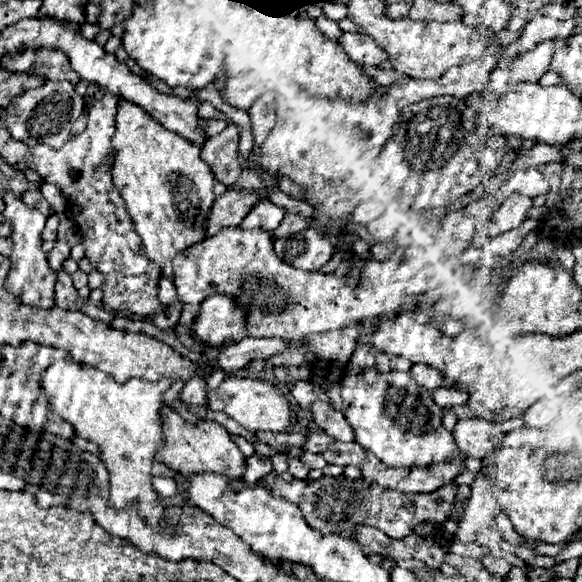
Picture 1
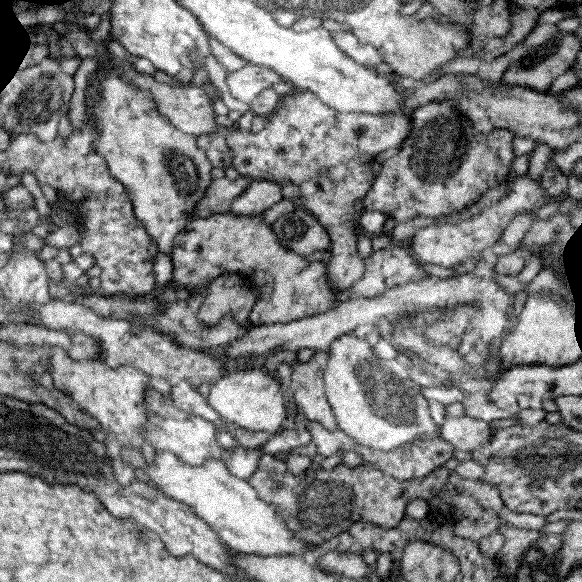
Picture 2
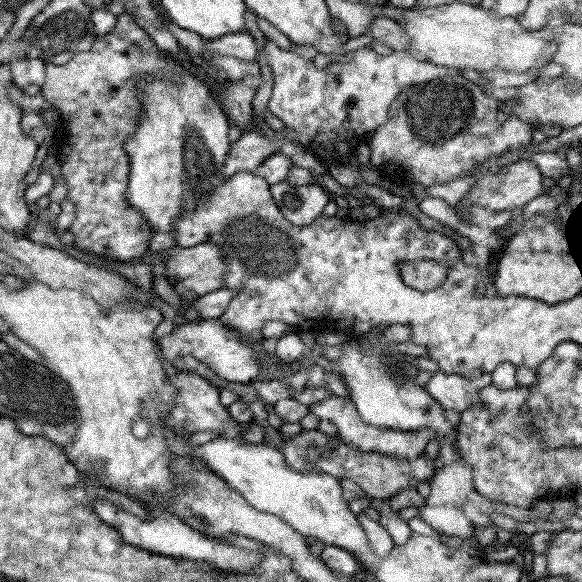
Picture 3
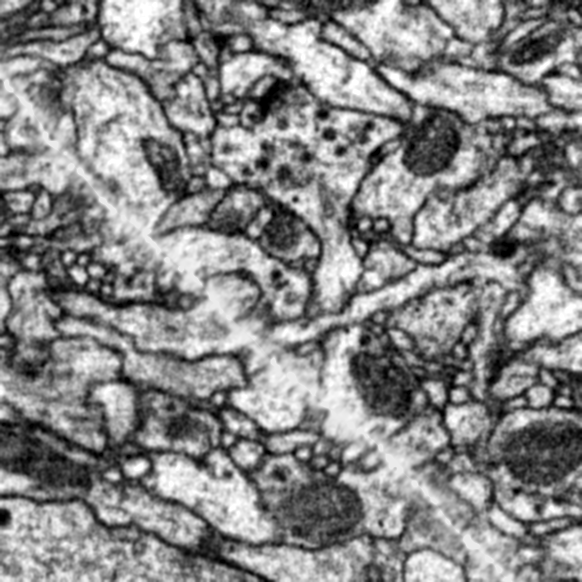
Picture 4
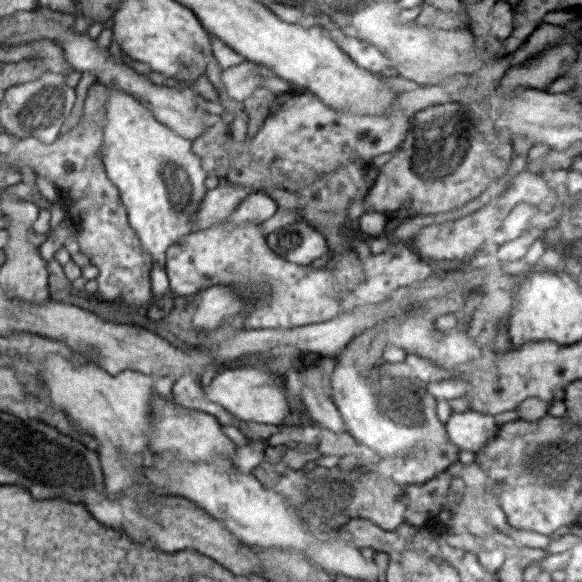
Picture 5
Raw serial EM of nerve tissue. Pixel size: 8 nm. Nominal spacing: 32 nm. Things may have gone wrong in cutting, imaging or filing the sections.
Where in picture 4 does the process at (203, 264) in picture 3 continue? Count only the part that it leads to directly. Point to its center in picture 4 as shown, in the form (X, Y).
(241, 296)

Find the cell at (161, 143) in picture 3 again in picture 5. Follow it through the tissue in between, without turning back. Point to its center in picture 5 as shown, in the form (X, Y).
(161, 183)

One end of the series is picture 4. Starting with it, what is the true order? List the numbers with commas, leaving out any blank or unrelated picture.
4, 2, 5, 1, 3

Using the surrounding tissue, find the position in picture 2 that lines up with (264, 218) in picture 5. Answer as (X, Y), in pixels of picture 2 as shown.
(271, 204)

